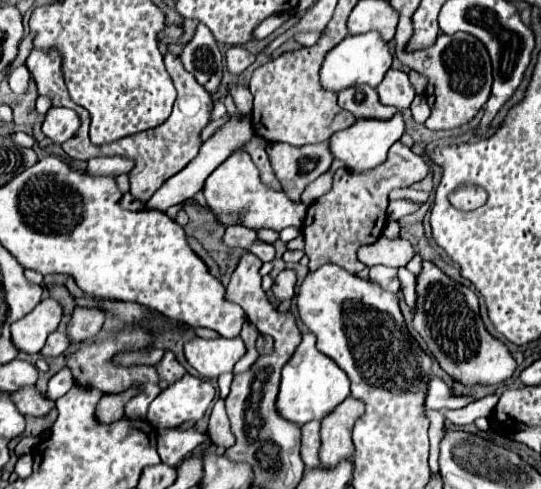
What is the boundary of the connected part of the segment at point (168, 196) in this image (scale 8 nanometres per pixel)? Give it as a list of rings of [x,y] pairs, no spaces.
[[[229,118],[229,124],[227,124],[223,130],[219,130],[213,138],[209,138],[209,140],[201,146],[197,158],[195,158],[191,164],[187,164],[181,172],[177,172],[175,176],[171,176],[171,178],[165,182],[165,188],[159,188],[159,190],[155,192],[155,196],[149,198],[149,202],[147,202],[149,208],[151,208],[151,210],[161,210],[161,212],[165,212],[165,210],[167,210],[169,206],[173,206],[173,204],[183,204],[183,202],[191,200],[191,198],[203,188],[207,176],[209,176],[225,158],[229,158],[235,148],[243,146],[251,136],[253,136],[253,126],[251,126],[249,120],[245,120],[245,118]]]

